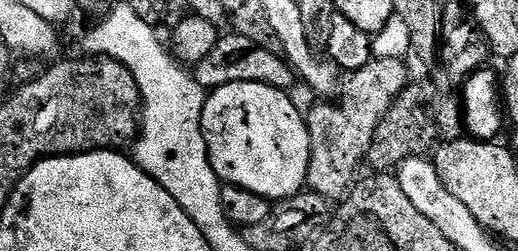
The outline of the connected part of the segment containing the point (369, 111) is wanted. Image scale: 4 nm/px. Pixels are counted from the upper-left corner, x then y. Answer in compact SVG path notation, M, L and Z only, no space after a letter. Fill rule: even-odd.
M371 58L367 64L352 71L341 88L343 108L334 108L331 102L323 108L306 113L308 132L311 135L311 161L307 171L306 187L323 196L328 202L339 202L346 197L356 183L355 171L367 158L367 151L373 142L373 134L381 118L391 104L408 87L407 68L403 60ZM323 132L327 140L323 140Z

